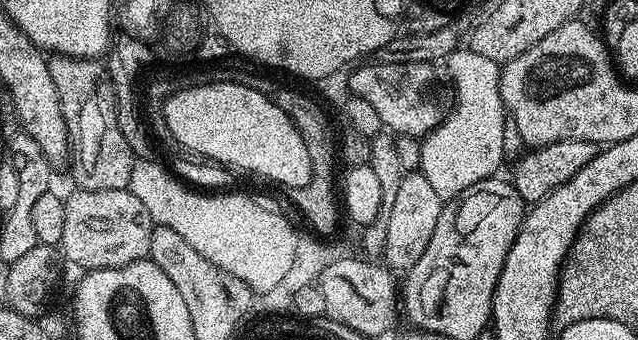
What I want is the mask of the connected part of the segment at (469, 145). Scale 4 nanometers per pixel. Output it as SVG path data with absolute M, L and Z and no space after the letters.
M458 49L450 53L447 66L449 79L453 82L454 107L450 106L438 127L421 139L419 168L420 174L427 177L427 182L443 201L459 197L463 189L471 189L471 185L479 185L479 181L494 178L500 172L497 170L500 169L501 162L506 162L507 159L503 149L503 125L507 122L507 112L499 93L501 67L490 58L482 57L470 49Z

